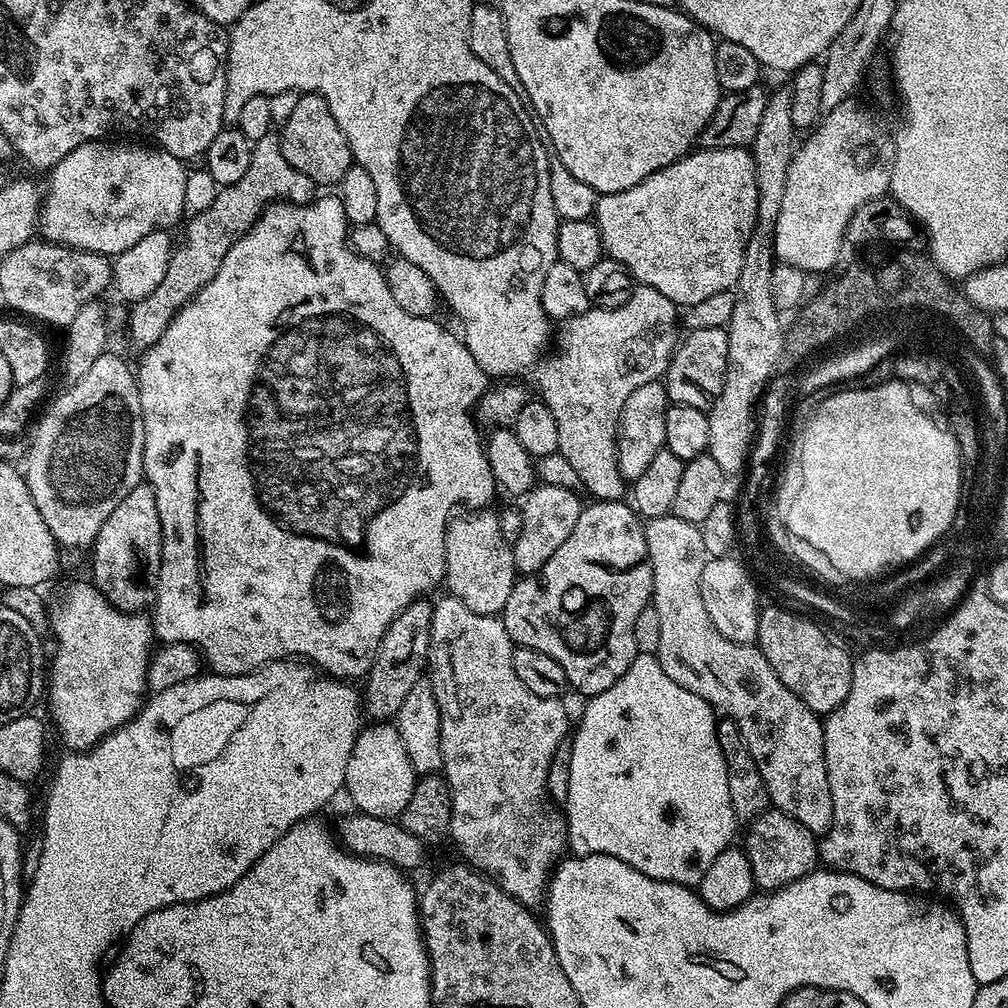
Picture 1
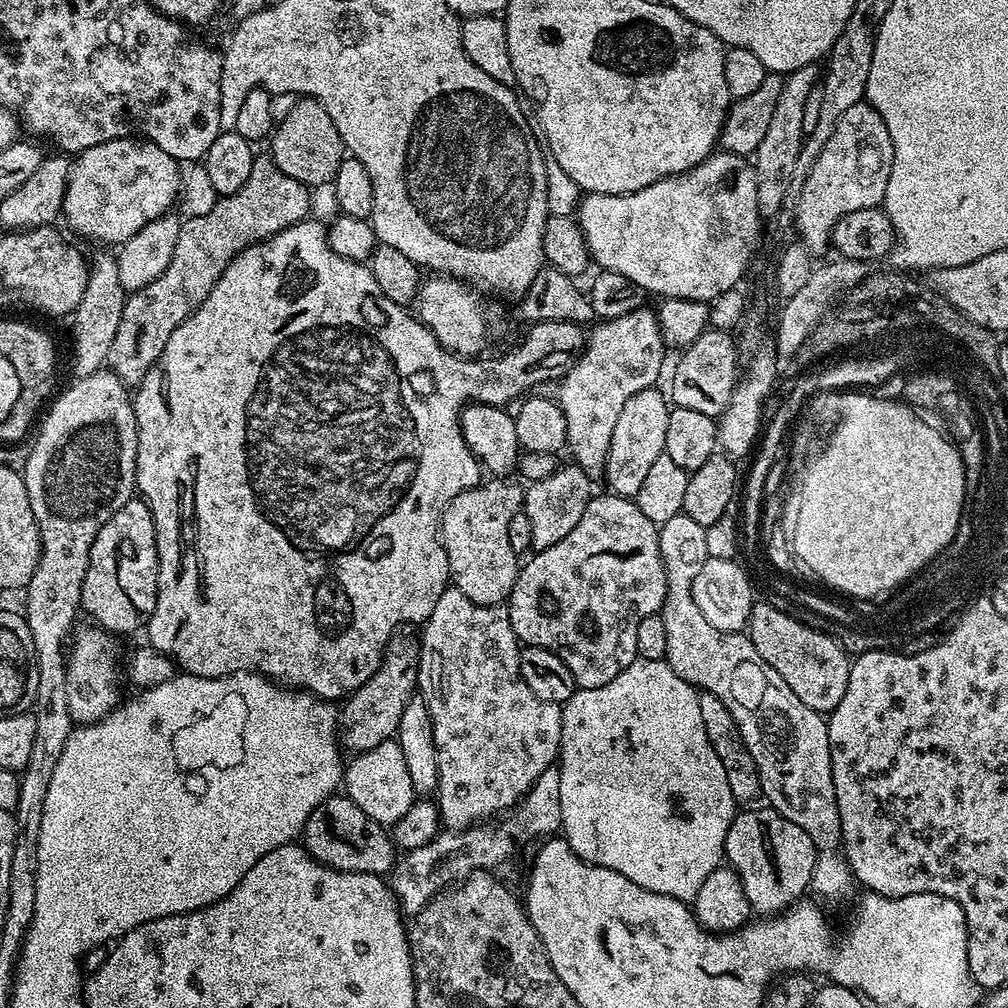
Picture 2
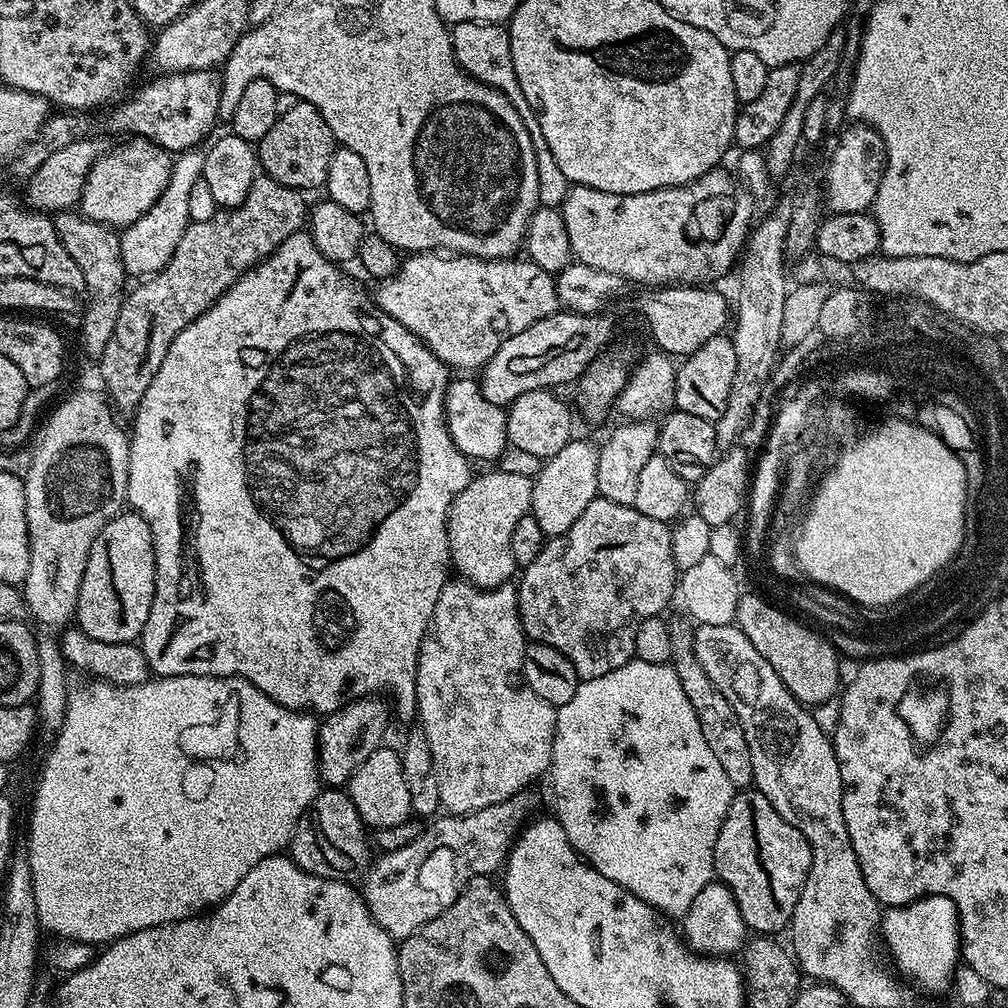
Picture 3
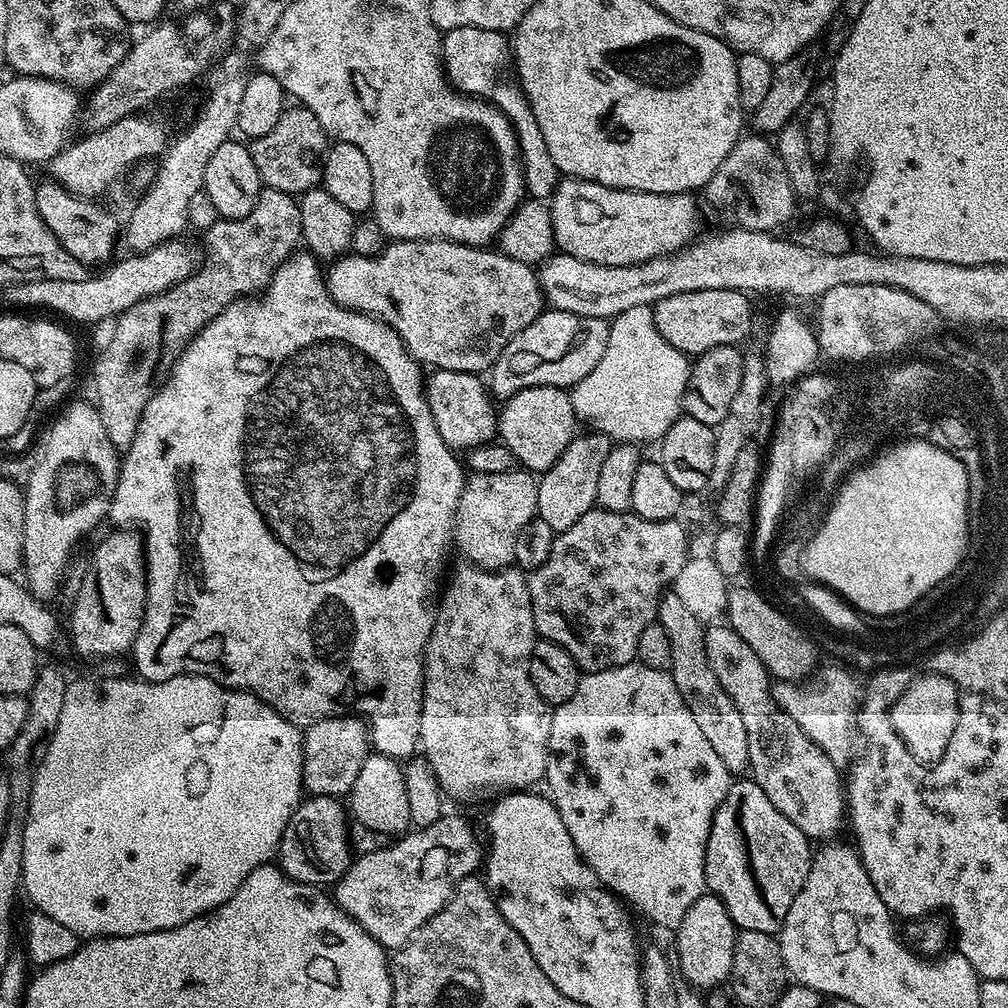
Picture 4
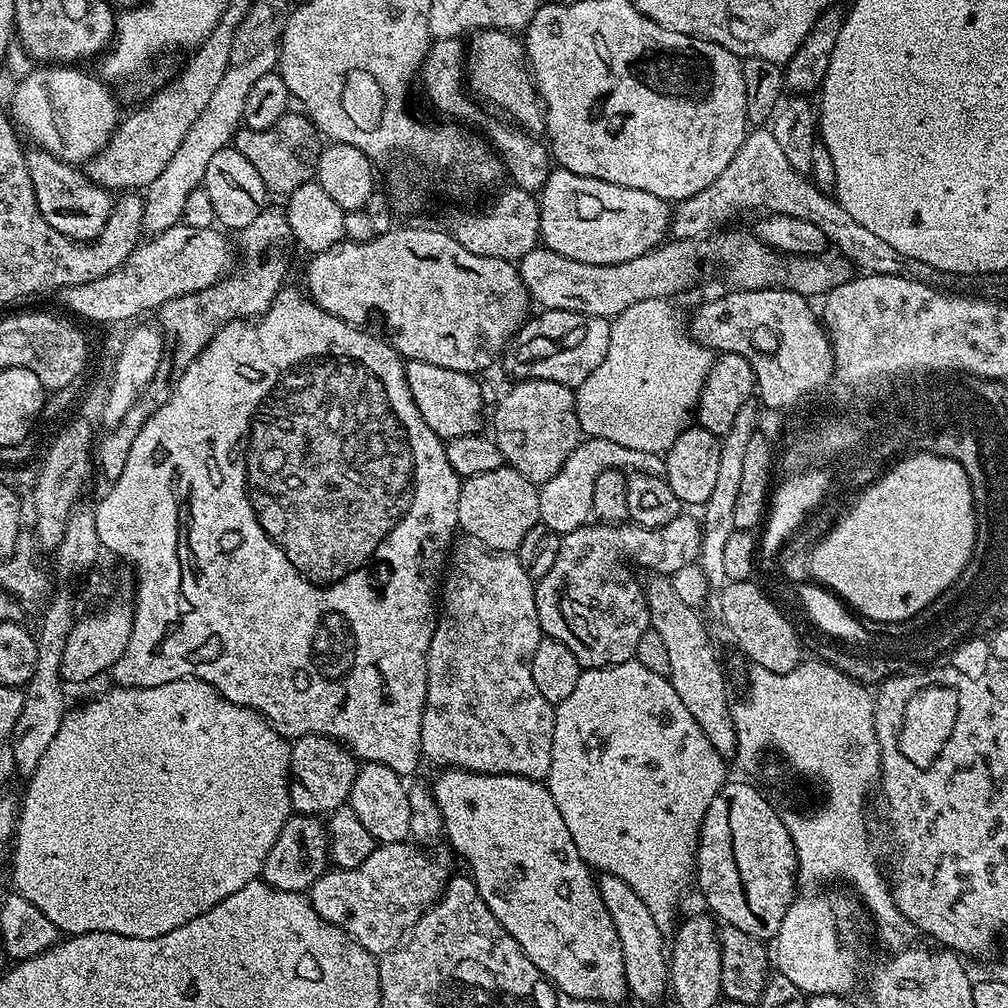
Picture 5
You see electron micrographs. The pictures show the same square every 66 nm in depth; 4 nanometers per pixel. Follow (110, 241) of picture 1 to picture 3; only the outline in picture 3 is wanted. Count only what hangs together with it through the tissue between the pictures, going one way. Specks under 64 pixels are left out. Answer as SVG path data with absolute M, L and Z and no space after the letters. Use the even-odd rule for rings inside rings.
M128 138L125 144L105 151L88 172L84 189L80 195L79 211L87 220L106 224L109 228L123 230L130 227L166 190L166 182L170 182L173 153L152 140Z

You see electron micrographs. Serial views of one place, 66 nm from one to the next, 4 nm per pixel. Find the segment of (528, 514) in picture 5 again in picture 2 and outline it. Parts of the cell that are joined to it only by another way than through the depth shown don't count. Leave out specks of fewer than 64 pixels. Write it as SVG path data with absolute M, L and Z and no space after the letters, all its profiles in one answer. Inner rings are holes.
M512 478L485 479L458 494L440 513L440 541L446 550L451 587L475 604L503 605L512 592L518 553L510 547L510 518L524 506L525 489L519 486Z

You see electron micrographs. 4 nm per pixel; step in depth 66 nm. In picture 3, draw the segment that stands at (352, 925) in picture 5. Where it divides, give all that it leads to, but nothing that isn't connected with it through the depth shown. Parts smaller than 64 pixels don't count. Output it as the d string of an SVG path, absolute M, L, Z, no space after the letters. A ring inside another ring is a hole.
M525 790L514 793L508 800L498 802L494 806L486 806L477 812L467 812L464 816L440 814L429 823L433 823L429 828L427 825L420 836L414 838L414 842L393 852L377 855L362 876L364 904L376 919L376 924L382 926L382 930L389 932L392 939L399 942L426 926L426 922L438 918L438 914L446 911L458 899L461 890L474 878L491 877L492 872L499 873L503 869L514 837L521 831L525 821L537 815L536 807L539 804L540 800L532 790Z

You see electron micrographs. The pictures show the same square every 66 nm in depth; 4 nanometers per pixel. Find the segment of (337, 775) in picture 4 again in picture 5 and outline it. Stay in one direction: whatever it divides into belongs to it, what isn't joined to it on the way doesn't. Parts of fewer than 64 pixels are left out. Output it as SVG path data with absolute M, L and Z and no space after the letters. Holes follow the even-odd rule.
M297 736L291 741L290 776L295 786L289 787L290 802L293 813L301 816L319 816L332 813L338 806L347 804L348 795L354 786L354 778L358 771L358 761L339 740L330 736Z

